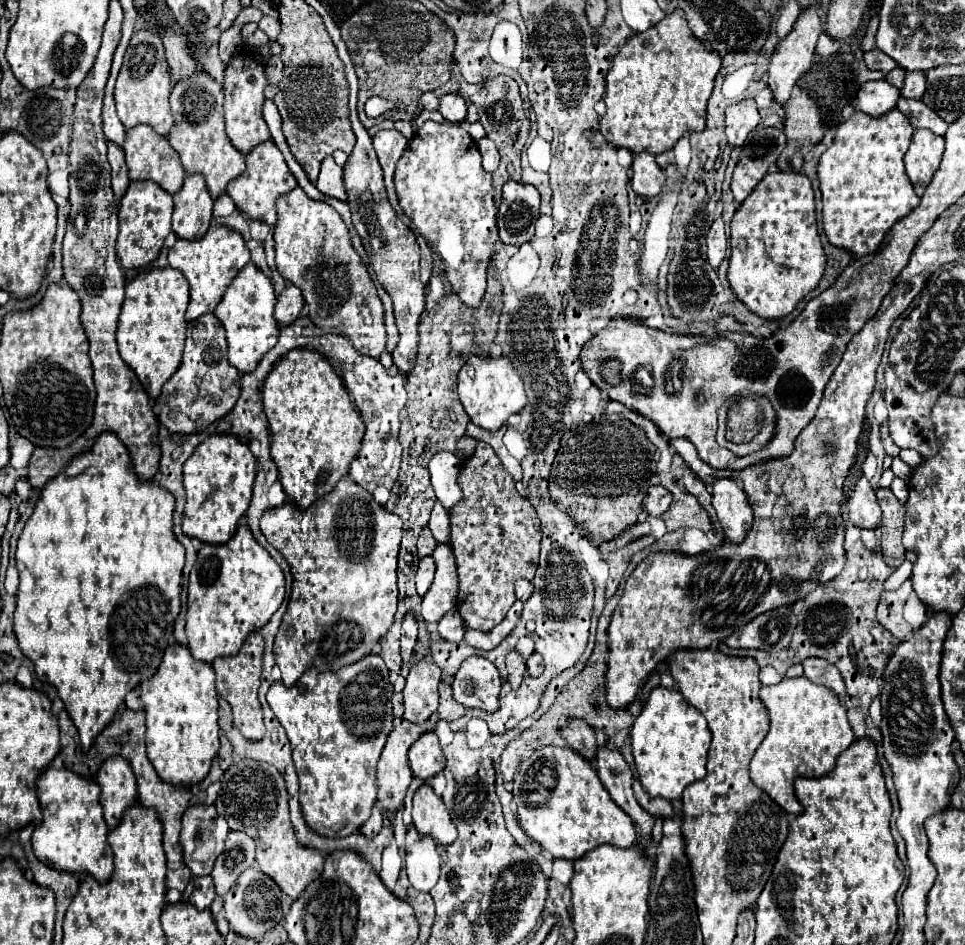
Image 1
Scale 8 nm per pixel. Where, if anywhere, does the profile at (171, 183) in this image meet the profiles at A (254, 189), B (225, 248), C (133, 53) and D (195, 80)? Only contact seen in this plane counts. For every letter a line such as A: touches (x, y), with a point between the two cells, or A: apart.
A: apart
B: apart
C: touches (149, 126)
D: touches (177, 154)

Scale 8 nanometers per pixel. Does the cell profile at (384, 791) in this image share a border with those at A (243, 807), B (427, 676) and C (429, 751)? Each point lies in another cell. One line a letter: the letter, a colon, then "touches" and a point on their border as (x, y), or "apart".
A: apart
B: touches (411, 720)
C: touches (407, 755)

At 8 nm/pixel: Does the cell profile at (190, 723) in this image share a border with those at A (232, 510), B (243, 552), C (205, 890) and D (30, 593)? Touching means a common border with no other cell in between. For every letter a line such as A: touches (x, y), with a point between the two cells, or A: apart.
A: apart
B: touches (195, 657)
C: apart
D: touches (157, 668)

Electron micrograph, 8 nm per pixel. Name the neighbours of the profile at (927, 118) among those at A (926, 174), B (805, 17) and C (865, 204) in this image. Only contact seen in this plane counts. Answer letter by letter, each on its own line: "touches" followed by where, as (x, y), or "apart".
A: touches (929, 130)
B: apart
C: touches (905, 116)

